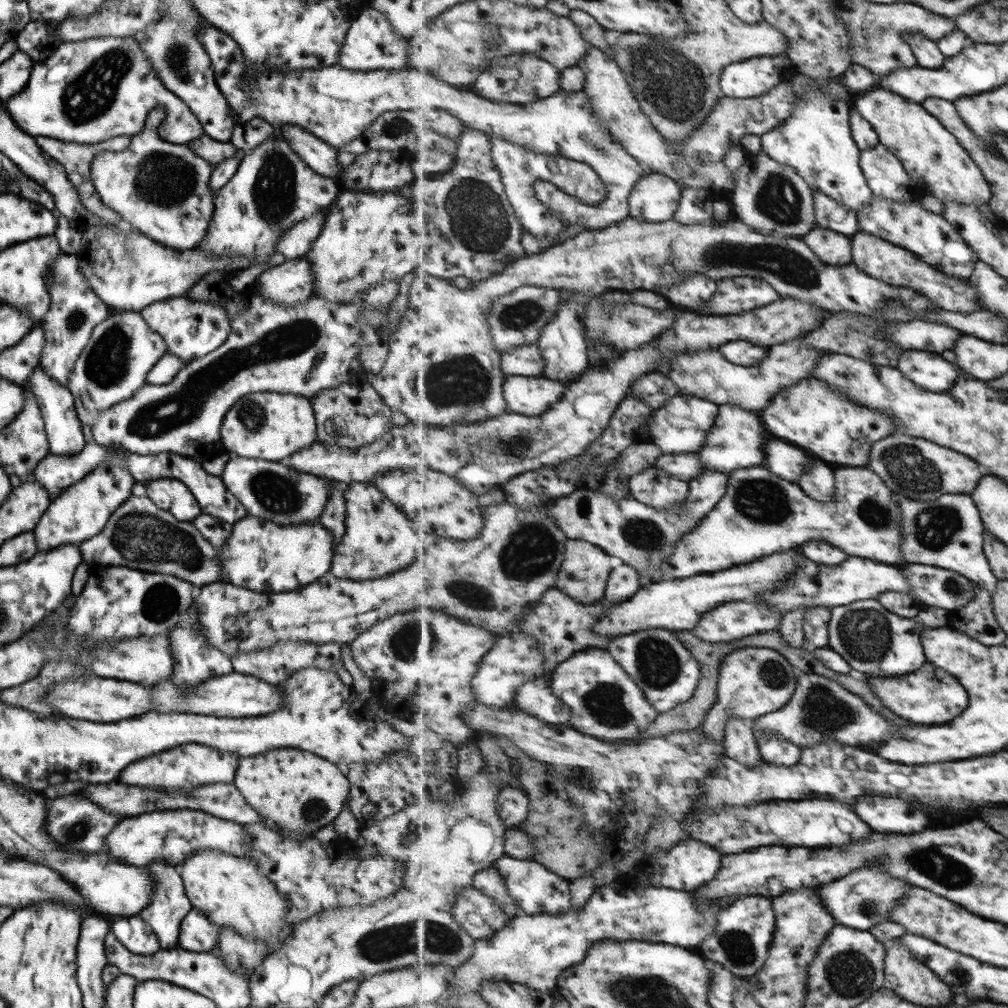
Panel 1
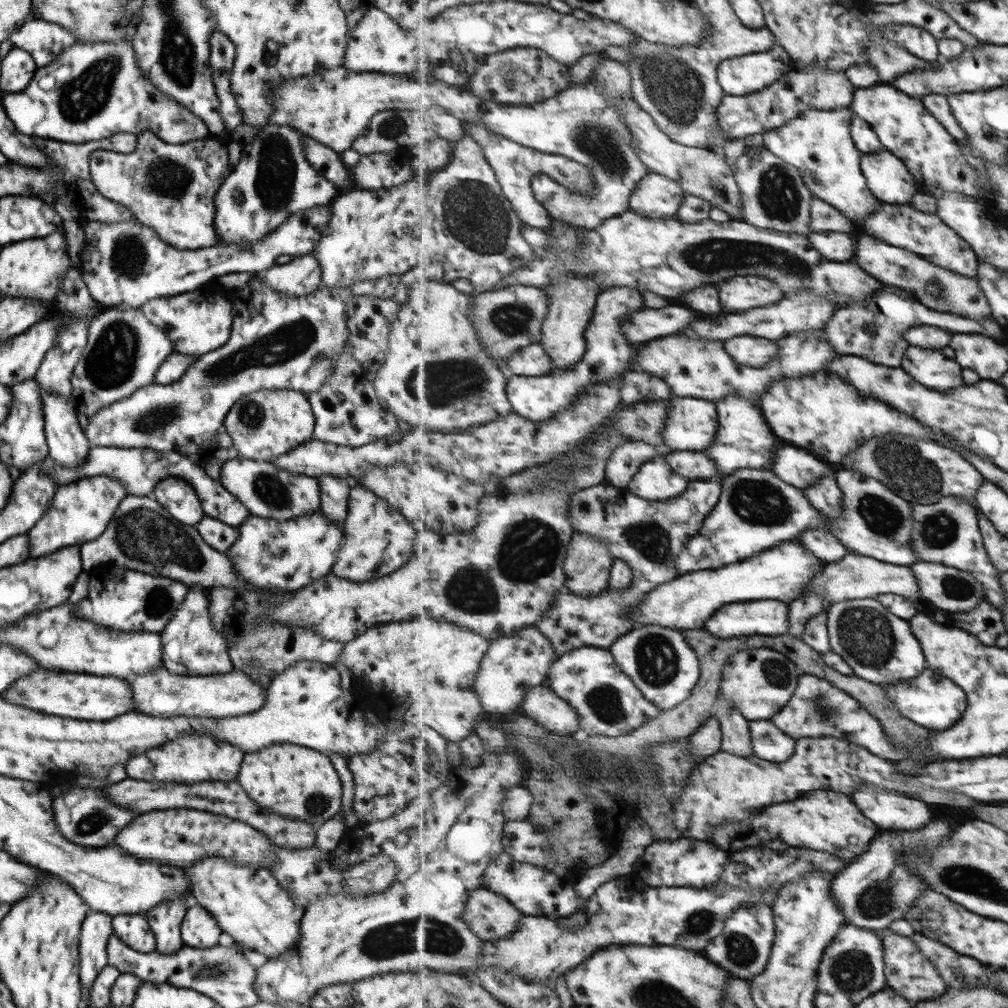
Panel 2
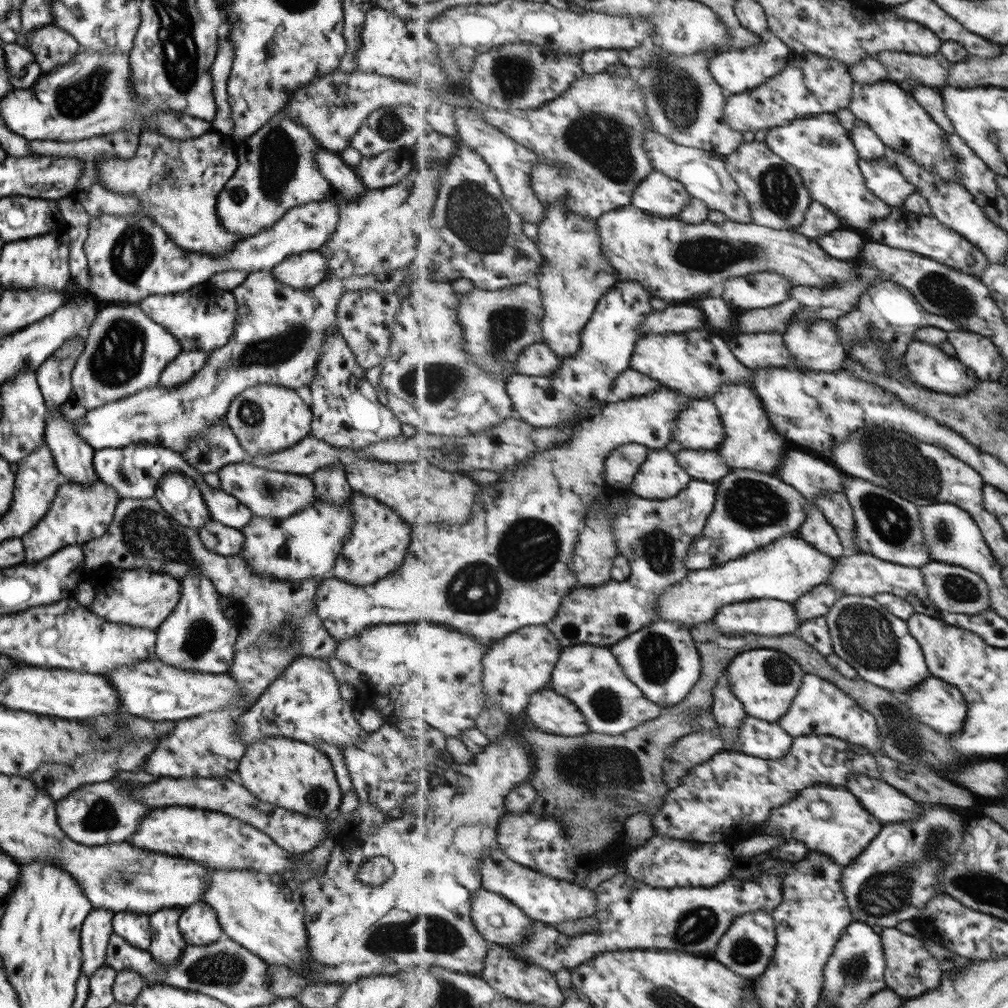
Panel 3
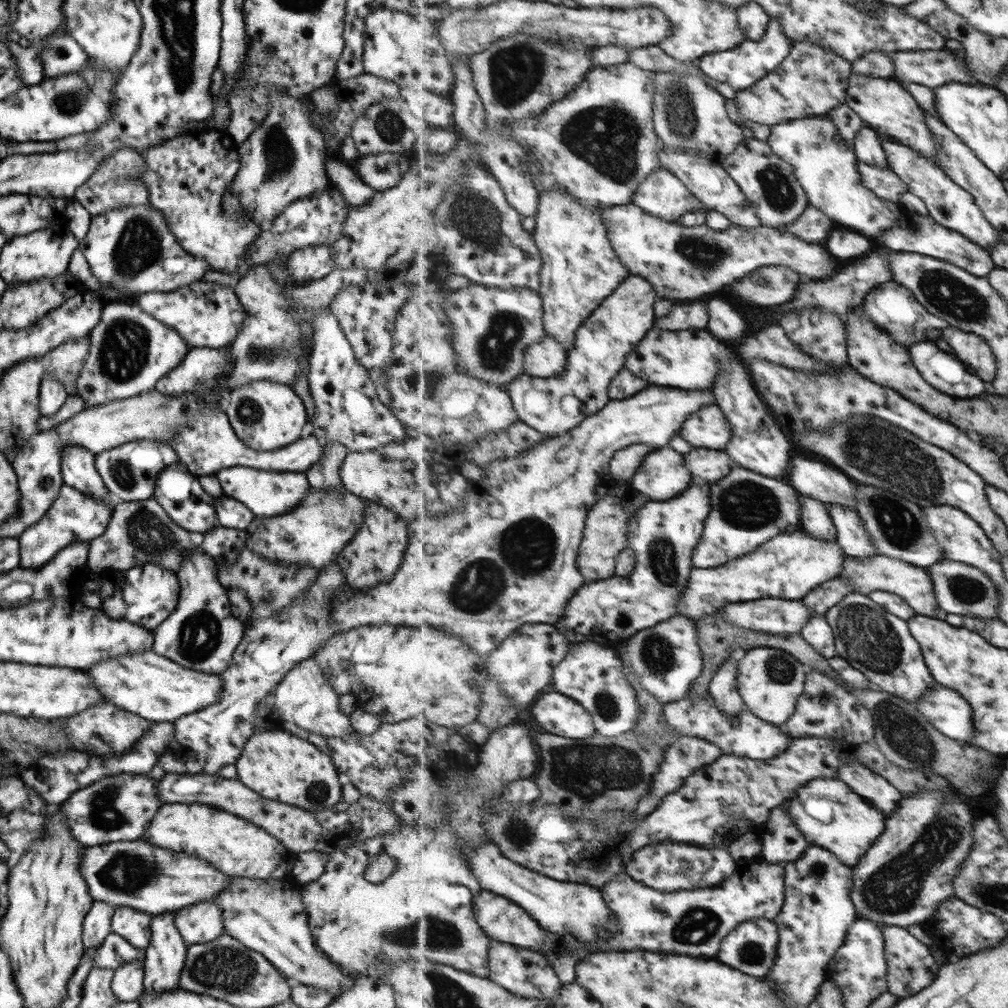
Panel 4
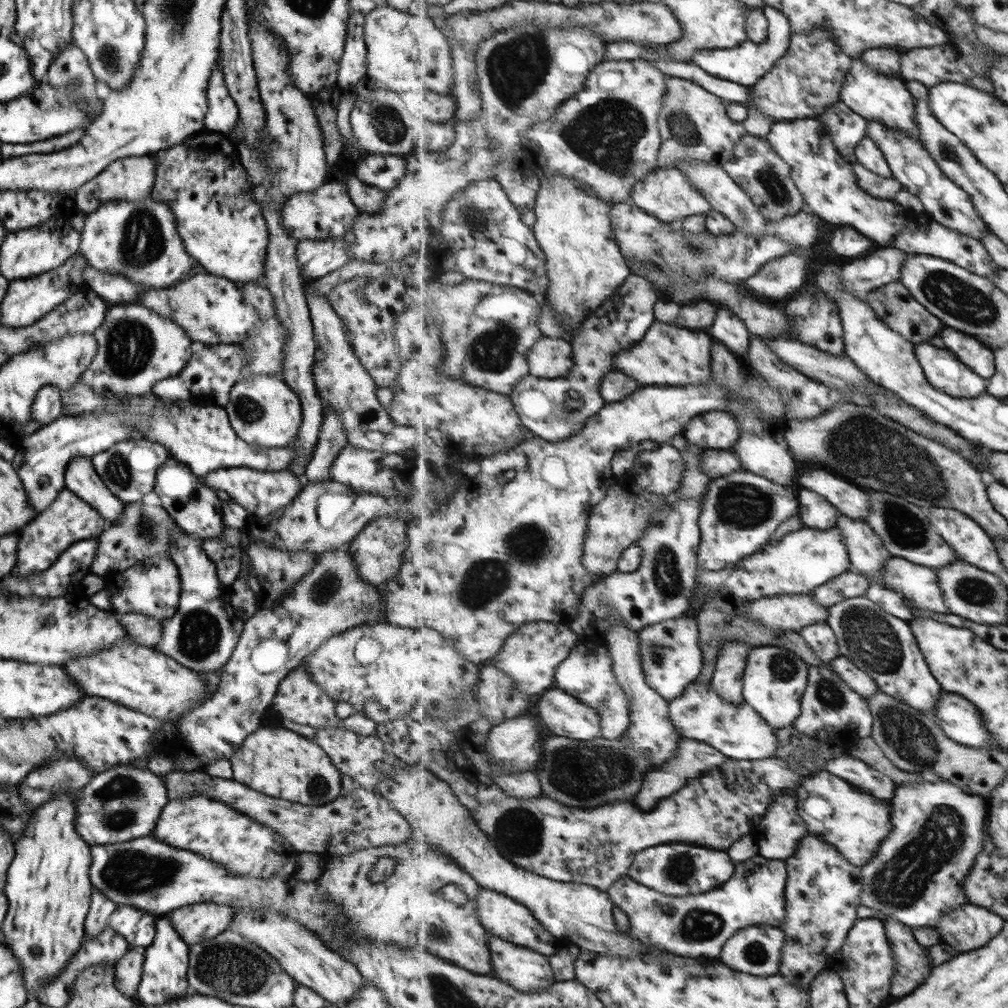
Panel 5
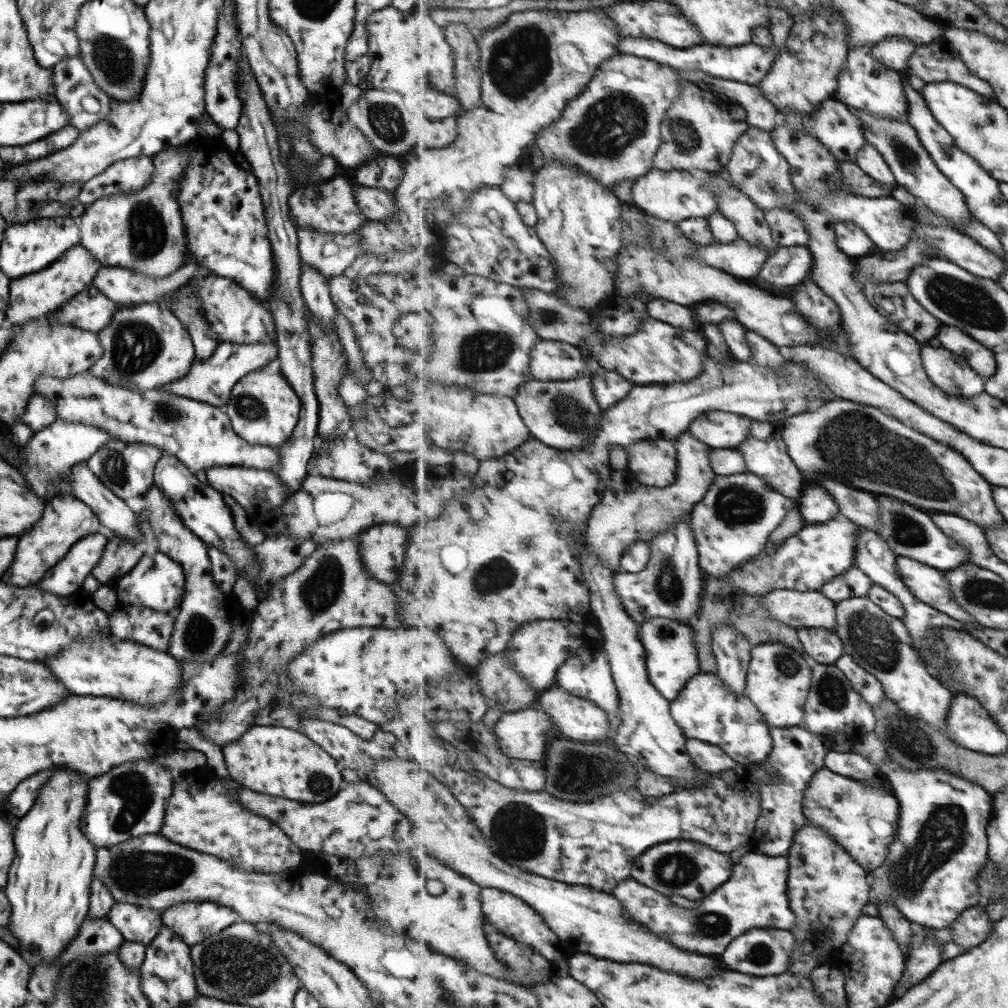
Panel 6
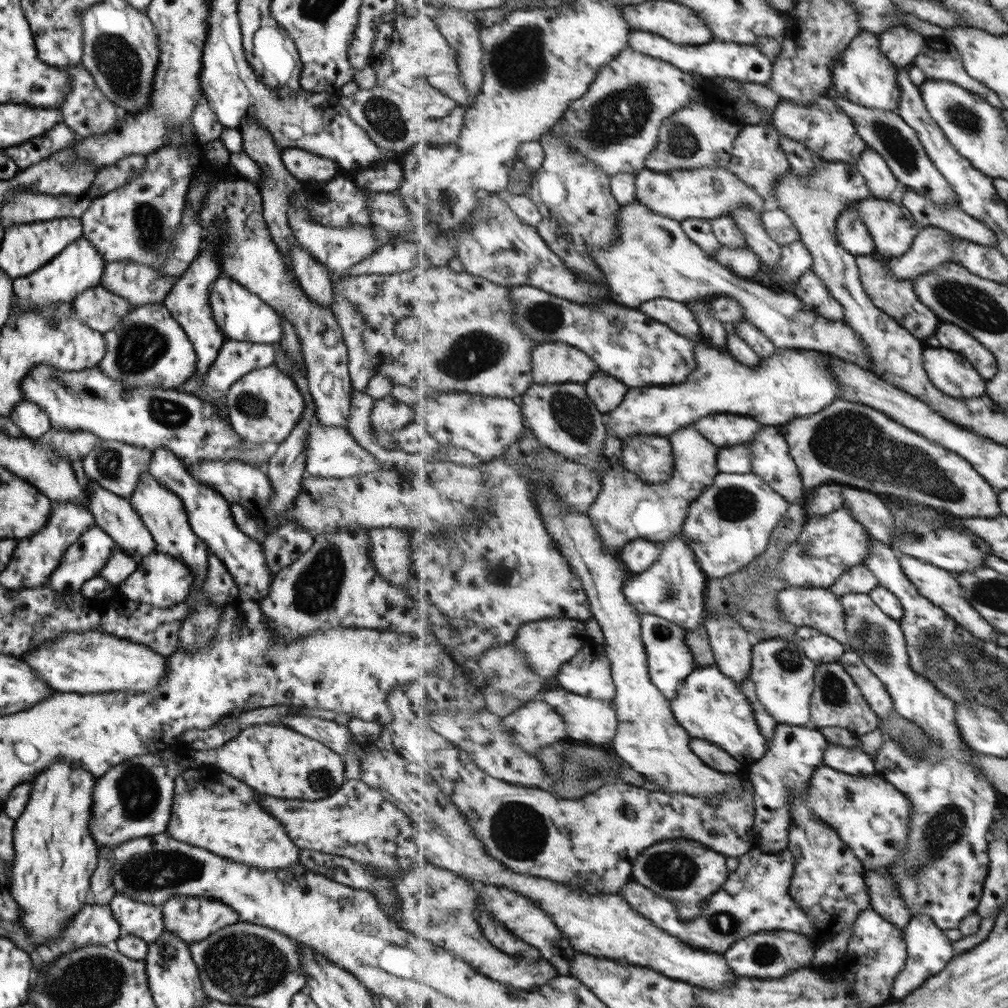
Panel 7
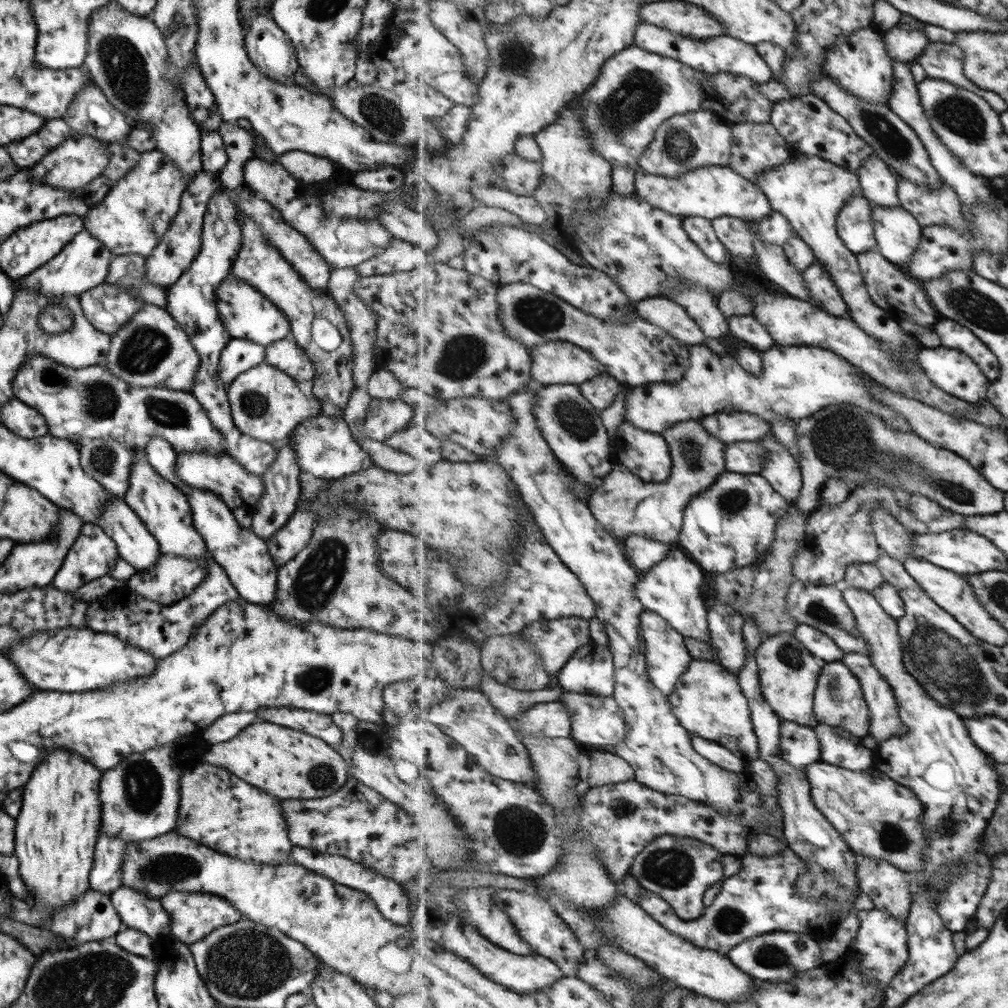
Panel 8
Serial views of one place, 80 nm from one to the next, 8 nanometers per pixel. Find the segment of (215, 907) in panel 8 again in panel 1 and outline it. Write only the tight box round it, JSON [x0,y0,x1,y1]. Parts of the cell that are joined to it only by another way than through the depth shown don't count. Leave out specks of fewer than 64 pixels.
[178,909,218,952]

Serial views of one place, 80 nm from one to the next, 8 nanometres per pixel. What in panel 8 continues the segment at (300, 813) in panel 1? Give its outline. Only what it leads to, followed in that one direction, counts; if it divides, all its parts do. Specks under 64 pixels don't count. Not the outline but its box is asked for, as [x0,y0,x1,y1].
[202,721,348,799]

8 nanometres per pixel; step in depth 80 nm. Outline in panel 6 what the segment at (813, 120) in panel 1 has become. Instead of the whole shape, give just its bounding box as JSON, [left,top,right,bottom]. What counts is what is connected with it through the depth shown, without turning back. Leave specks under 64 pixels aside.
[772,123,917,252]

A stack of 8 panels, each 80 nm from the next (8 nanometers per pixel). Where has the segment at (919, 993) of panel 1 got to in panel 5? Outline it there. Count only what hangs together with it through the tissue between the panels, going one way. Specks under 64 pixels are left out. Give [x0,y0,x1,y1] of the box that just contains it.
[885,918,934,996]

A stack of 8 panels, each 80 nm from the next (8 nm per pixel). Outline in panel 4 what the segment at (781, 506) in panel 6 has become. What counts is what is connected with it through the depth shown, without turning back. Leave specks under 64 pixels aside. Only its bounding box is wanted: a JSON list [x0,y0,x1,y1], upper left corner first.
[693,466,801,568]

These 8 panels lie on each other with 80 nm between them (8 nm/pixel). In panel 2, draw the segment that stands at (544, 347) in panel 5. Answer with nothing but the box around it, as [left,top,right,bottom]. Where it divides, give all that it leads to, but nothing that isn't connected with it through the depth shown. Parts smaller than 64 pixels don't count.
[507,343,552,376]

